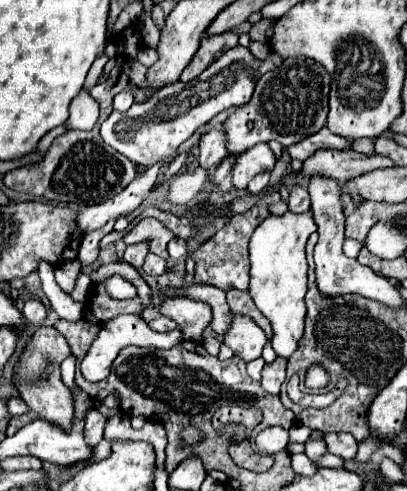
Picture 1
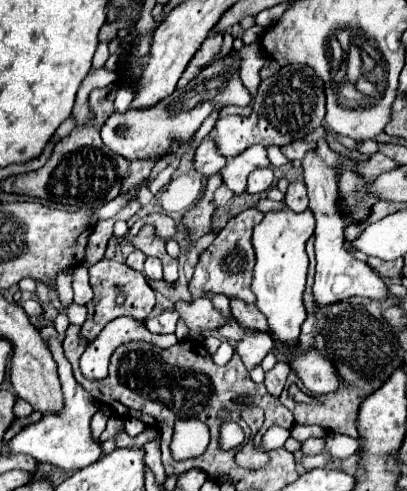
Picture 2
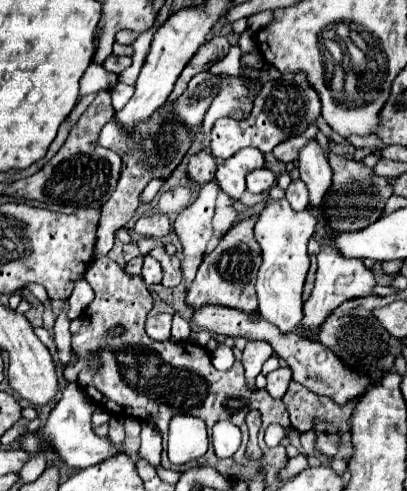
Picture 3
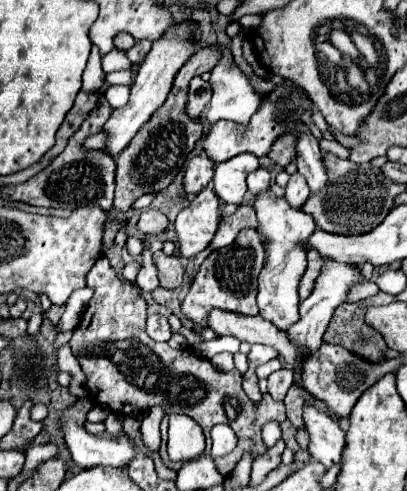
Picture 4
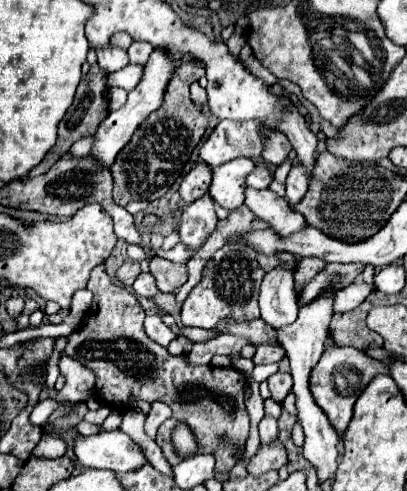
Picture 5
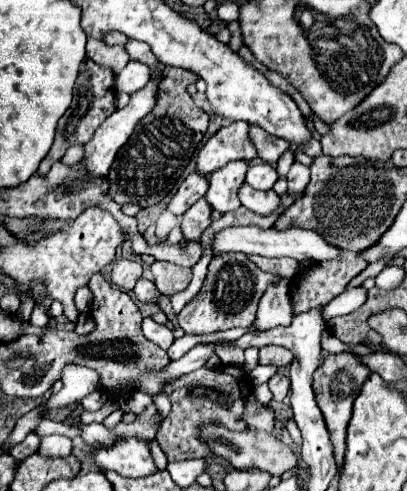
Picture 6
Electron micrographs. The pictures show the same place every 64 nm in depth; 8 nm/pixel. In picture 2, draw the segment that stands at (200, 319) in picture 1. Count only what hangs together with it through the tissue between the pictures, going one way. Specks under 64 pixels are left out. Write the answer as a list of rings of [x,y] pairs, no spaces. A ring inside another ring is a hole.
[[[198,298],[188,304],[184,300],[180,300],[174,304],[174,312],[180,316],[180,320],[184,320],[188,324],[190,340],[202,340],[202,332],[216,330],[224,322],[220,312],[212,306],[212,302],[208,298]]]

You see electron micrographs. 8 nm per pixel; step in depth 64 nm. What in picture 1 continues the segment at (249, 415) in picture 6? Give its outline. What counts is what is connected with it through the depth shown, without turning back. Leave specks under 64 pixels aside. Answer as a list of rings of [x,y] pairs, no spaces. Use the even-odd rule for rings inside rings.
[[[270,426],[256,436],[256,446],[262,454],[274,454],[288,446],[288,430],[280,426]]]

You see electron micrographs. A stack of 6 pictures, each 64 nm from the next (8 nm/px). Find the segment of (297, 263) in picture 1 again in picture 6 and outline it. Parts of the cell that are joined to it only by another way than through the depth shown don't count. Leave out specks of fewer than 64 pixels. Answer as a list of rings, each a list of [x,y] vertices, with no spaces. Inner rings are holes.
[[[244,184],[238,192],[242,206],[246,206],[248,210],[262,214],[262,216],[270,216],[274,210],[280,208],[280,196],[274,190],[254,190],[252,186]],[[278,276],[276,282],[268,284],[254,322],[256,330],[270,330],[276,326],[288,326],[294,318],[292,298],[290,298],[290,280]]]

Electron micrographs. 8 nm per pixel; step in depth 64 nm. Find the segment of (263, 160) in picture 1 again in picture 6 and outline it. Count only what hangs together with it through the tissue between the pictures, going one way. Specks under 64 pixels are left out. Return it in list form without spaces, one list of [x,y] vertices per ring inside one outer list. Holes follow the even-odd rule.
[[[234,160],[228,166],[212,172],[212,176],[208,176],[210,186],[206,192],[206,200],[214,210],[220,212],[230,212],[240,208],[240,198],[238,198],[238,190],[244,184],[244,176],[248,172],[248,162],[244,160]]]

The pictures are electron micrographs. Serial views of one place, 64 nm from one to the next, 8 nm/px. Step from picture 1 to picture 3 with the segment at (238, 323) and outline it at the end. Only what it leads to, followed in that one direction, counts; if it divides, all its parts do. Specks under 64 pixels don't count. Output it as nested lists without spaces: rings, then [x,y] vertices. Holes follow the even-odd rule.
[[[252,340],[246,344],[246,348],[242,350],[242,364],[246,368],[246,380],[248,380],[248,387],[256,388],[255,378],[262,370],[262,364],[274,354],[272,346],[264,340]]]

